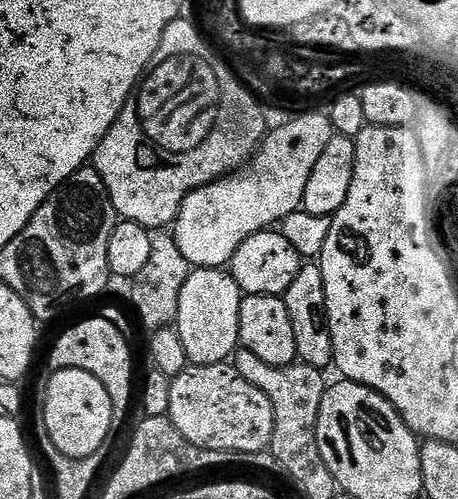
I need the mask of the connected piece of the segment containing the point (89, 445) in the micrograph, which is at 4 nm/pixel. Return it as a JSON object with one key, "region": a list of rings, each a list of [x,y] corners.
{"region":[[[86,367],[55,369],[49,375],[51,377],[46,385],[46,398],[42,401],[40,420],[46,425],[52,443],[56,443],[56,451],[64,451],[64,455],[72,459],[84,459],[103,449],[107,444],[105,441],[112,436],[112,415],[114,414],[112,399],[108,399],[108,391],[104,391],[104,383],[100,383],[100,379],[96,379],[96,375],[92,375]]]}

